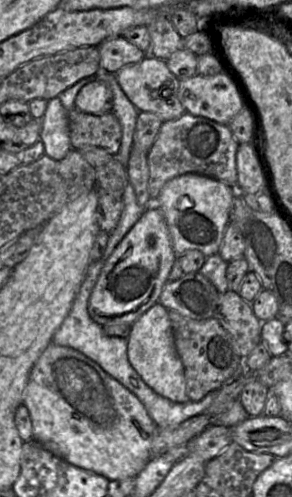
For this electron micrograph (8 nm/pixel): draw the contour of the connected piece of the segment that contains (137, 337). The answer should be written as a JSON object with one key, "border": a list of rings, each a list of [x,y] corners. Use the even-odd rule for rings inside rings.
{"border":[[[160,302],[155,303],[132,324],[127,356],[132,367],[154,392],[176,403],[189,401],[184,367],[174,344],[169,310]]]}

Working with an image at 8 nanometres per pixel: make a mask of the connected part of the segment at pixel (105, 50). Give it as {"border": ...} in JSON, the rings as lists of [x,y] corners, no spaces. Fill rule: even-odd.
{"border":[[[117,36],[102,42],[98,46],[100,69],[109,73],[117,73],[127,65],[141,61],[147,53],[130,43],[123,36]]]}

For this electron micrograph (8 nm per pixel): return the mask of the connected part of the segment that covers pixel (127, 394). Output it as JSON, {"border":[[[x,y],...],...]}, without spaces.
{"border":[[[50,343],[32,367],[23,394],[33,428],[33,439],[79,468],[107,479],[137,477],[150,461],[150,446],[157,425],[139,399],[96,362],[81,352]]]}

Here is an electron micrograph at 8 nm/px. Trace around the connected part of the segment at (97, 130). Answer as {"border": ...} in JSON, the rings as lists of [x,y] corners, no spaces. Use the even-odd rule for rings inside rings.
{"border":[[[73,107],[68,111],[72,148],[80,150],[96,146],[116,155],[122,141],[122,128],[112,111],[93,115]]]}

